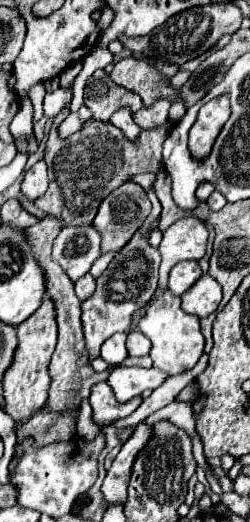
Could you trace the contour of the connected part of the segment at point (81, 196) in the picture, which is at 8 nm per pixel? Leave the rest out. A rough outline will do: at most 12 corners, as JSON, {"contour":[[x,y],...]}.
{"contour":[[110,122],[58,136],[36,204],[66,226],[92,224],[130,176],[160,172],[166,126],[132,144]]}

